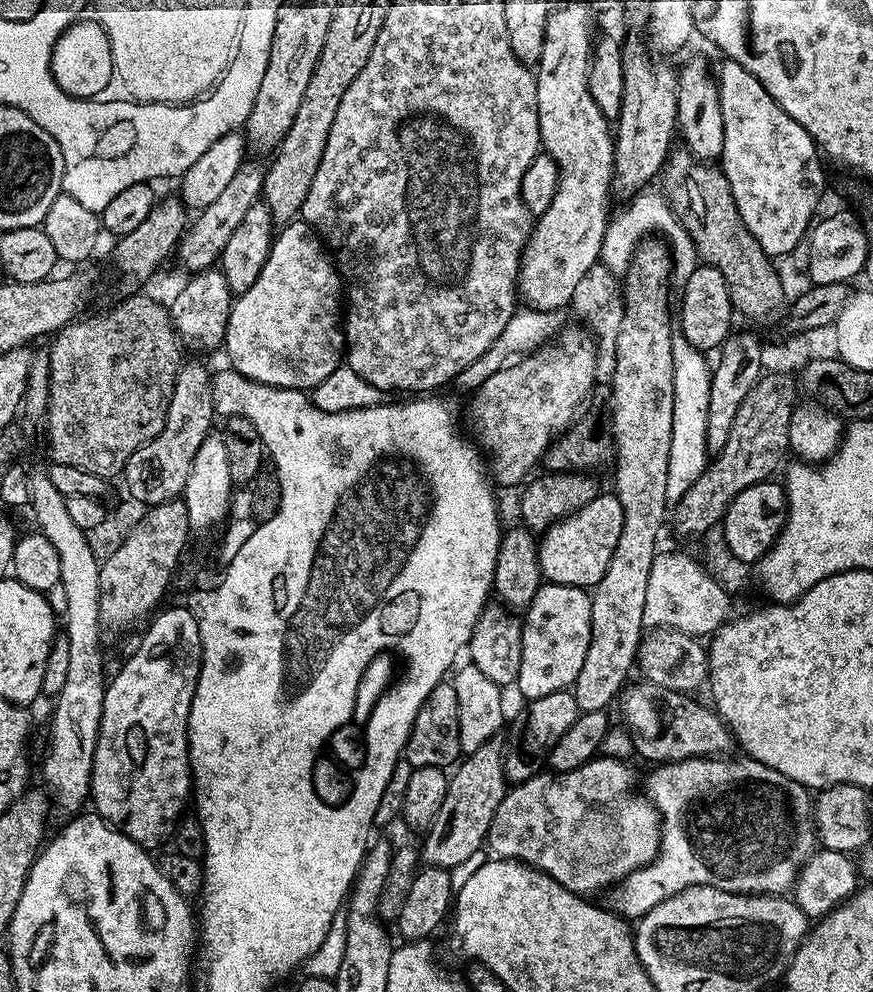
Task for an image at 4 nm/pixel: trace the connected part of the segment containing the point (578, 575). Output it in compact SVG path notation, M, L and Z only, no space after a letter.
M601 494L577 512L551 524L538 540L541 577L549 584L591 589L606 574L606 566L610 566L614 546L618 546L622 534L623 517L622 504L615 494Z

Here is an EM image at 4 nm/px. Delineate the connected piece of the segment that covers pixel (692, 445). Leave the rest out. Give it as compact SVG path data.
M679 334L672 337L672 381L674 382L674 430L670 434L670 467L666 470L666 498L675 506L698 482L710 463L706 446L706 406L710 404L710 378L712 370L709 357L700 352Z

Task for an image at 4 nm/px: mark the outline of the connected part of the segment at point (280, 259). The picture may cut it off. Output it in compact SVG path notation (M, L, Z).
M299 218L291 220L290 223L283 225L275 233L272 241L272 249L266 258L266 266L262 266L262 274L258 274L258 279L255 280L254 286L250 286L250 290L246 290L246 294L233 299L230 318L228 319L226 334L224 335L223 347L225 349L228 348L228 356L232 359L229 360L231 367L241 372L246 379L253 380L259 384L278 386L279 388L314 389L318 386L318 382L322 382L322 378L329 376L335 368L341 367L342 357L346 352L346 341L342 327L342 281L329 249L326 247L324 241L321 240L320 235L316 233L316 229L312 228L305 220Z

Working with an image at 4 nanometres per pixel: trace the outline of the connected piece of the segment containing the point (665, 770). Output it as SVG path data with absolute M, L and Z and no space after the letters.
M703 756L702 758L679 760L673 764L662 764L651 769L653 772L648 776L646 795L652 801L657 812L660 813L660 849L649 864L631 872L629 876L624 877L619 884L615 885L607 893L607 896L609 895L609 902L607 901L607 903L610 905L611 911L615 912L616 915L623 916L629 922L639 921L641 916L646 915L650 910L654 910L654 906L658 906L658 902L666 902L666 898L670 898L690 886L702 886L705 884L727 892L778 896L787 893L787 888L789 891L795 885L796 875L800 873L800 868L818 848L816 821L812 819L813 793L809 789L803 788L798 782L786 778L786 774L778 774L778 770L770 770L770 766L766 766L762 762L751 758L743 758L744 760L732 759Z

